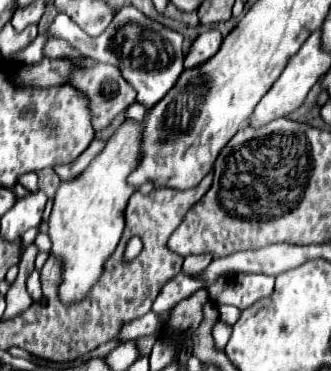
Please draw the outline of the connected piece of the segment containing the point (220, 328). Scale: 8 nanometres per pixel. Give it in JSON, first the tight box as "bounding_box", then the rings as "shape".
{"bounding_box":[212,321,232,351],"shape":[[[218,321],[218,323],[214,325],[214,329],[212,329],[212,335],[214,335],[214,345],[216,345],[216,349],[222,351],[224,345],[228,343],[228,337],[232,335],[232,325],[226,325],[226,323]]]}

